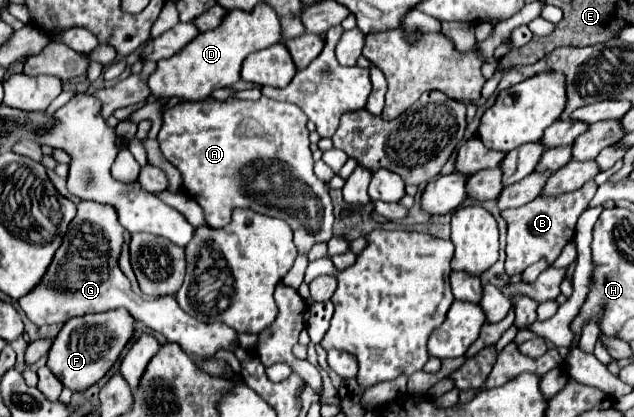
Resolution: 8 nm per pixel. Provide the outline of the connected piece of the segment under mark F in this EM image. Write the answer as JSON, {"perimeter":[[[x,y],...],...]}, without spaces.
{"perimeter":[[[124,309],[94,313],[88,317],[72,317],[72,321],[66,321],[62,331],[54,339],[48,351],[46,365],[70,391],[86,391],[88,387],[98,383],[114,365],[120,351],[130,341],[132,333],[134,319],[128,317],[128,311]]]}

